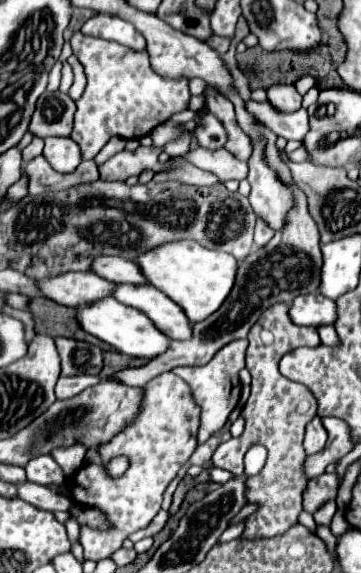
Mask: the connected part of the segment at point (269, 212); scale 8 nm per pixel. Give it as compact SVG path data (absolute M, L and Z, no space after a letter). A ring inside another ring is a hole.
M262 143L254 145L252 157L250 157L250 173L248 181L252 185L250 191L250 205L258 217L266 217L270 221L270 227L276 231L282 229L286 211L292 205L290 189L284 189L284 185L274 177L274 171L266 165L262 155Z

